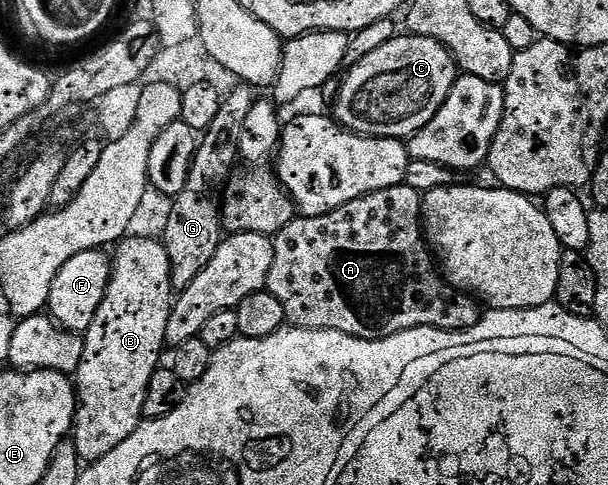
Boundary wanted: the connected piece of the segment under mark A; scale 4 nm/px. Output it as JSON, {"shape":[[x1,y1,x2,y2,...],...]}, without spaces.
{"shape":[[405,185,389,187,388,189,380,189,376,193,368,193,356,201,348,201,323,215,296,217,288,225,284,225,284,229,280,229,277,235,273,236,272,269,268,269,268,281,265,290,270,291,272,297,276,297,276,301,280,301,280,305,284,307,287,324,303,327,309,331,348,333,352,337,360,337,361,339,383,339,417,327,438,327,442,331,467,331,472,329,472,325,476,325,480,318,479,304,466,292,458,290,448,282,446,276,436,266,436,259,427,244,421,221,422,197,423,192]]}

